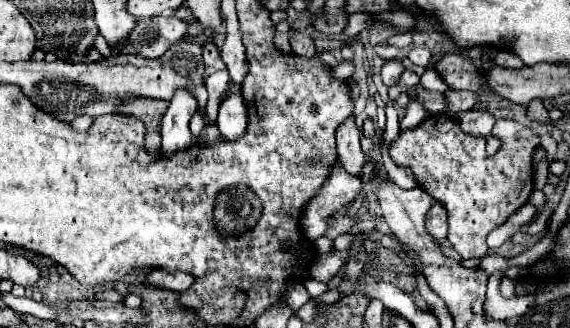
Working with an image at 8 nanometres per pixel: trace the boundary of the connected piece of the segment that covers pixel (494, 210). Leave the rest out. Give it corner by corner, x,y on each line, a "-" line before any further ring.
429,117
417,129
399,133
399,137
391,143
389,149
391,159
397,165
409,167
417,185
447,209
447,239
451,247
461,255
461,259
483,257
489,251
485,243
487,235
495,227
505,223
507,217
513,215
521,205
525,205
533,193
533,151
539,147
539,137
529,127
515,121
497,121
493,127
493,135
501,139
501,149
489,157
485,153
485,137
465,135
453,117

